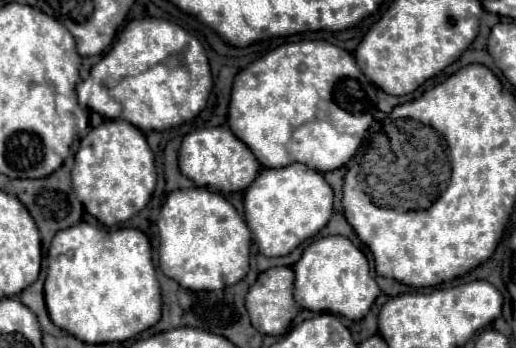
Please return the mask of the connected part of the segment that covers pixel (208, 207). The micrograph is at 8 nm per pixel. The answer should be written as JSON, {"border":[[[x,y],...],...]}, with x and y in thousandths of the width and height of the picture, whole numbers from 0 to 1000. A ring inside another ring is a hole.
{"border":[[[399,537],[341,543],[326,560],[306,624],[310,773],[372,836],[419,836],[457,819],[484,773],[488,670],[461,606]]]}

